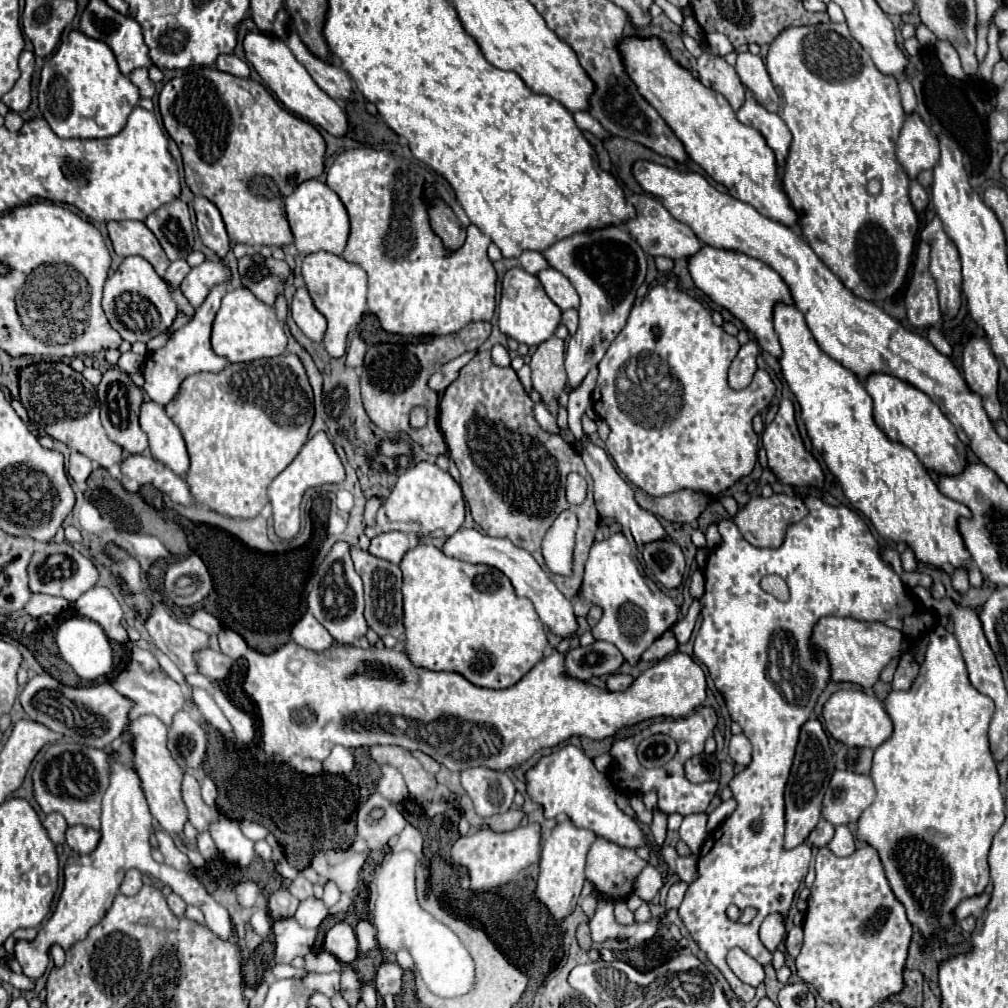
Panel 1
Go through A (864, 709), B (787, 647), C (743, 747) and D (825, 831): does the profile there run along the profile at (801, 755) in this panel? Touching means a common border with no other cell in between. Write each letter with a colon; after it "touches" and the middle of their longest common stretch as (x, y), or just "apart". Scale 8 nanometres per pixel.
A: touches (825, 729)
B: touches (785, 787)
C: apart
D: touches (811, 830)

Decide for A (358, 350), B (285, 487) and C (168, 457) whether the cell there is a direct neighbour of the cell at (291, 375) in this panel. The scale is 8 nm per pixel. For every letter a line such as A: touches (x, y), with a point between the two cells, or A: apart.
A: apart
B: touches (289, 463)
C: touches (182, 437)

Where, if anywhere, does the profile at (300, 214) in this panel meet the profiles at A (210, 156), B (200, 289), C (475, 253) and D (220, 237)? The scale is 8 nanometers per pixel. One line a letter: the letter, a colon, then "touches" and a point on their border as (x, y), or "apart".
A: touches (285, 209)
B: apart
C: touches (345, 210)
D: apart

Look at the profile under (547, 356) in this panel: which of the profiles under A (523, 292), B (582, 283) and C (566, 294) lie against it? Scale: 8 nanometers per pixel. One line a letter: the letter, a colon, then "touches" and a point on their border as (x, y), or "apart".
A: touches (543, 341)
B: touches (564, 361)
C: apart

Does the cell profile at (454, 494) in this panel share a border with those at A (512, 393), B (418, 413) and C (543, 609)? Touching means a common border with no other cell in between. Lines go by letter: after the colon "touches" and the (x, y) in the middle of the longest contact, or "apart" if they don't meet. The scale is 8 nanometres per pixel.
A: touches (463, 497)
B: apart
C: touches (451, 535)

